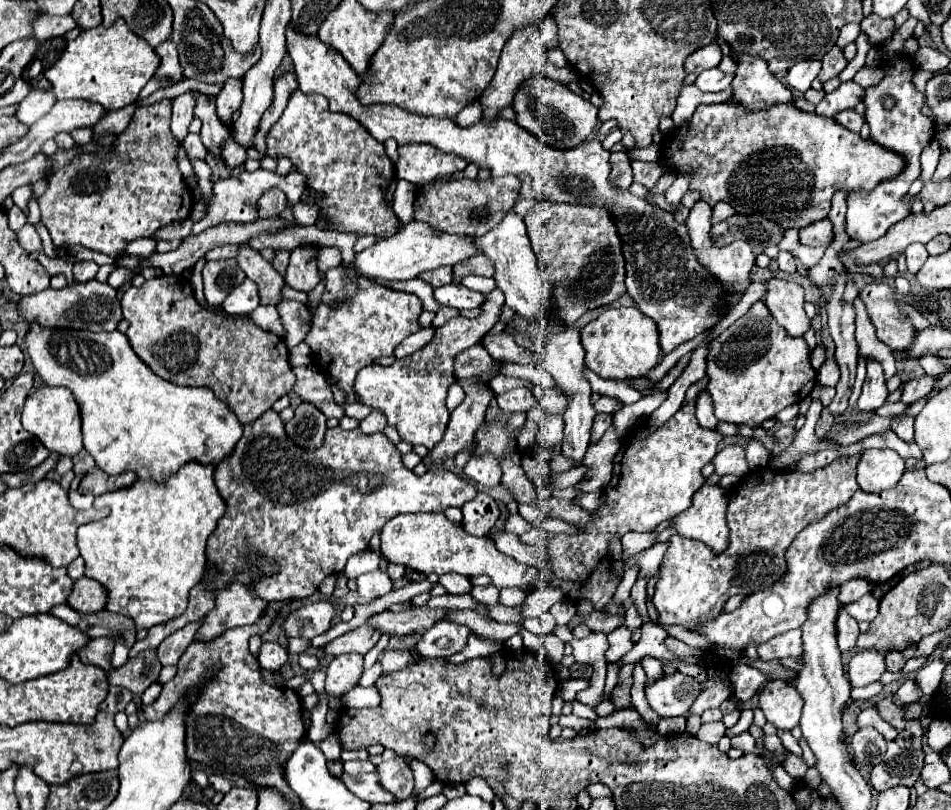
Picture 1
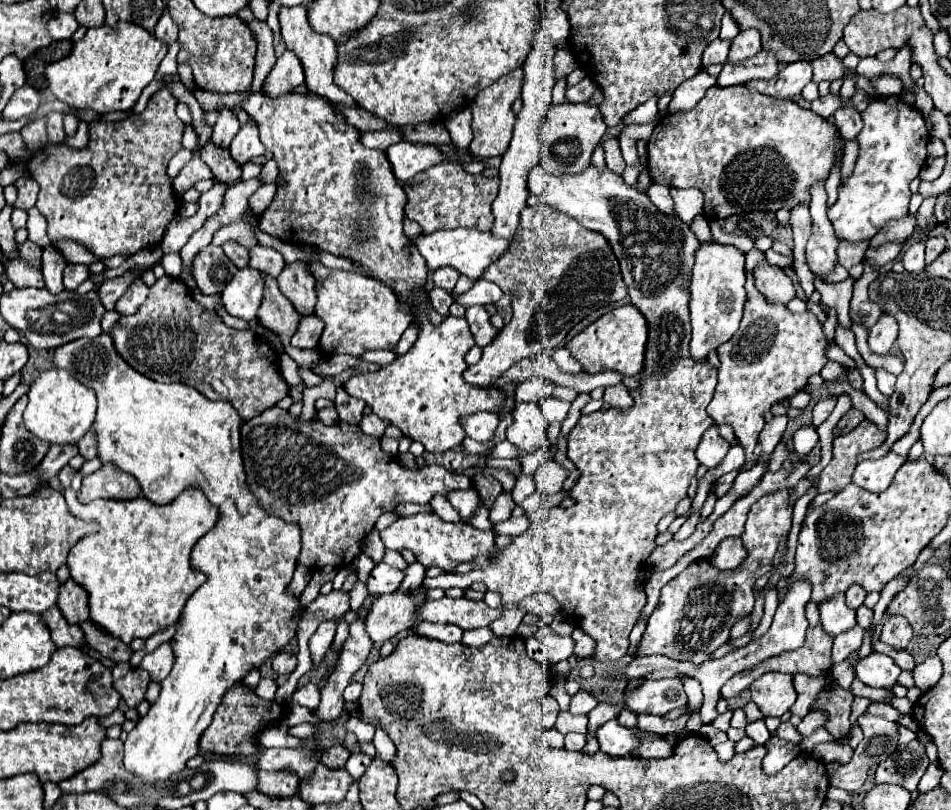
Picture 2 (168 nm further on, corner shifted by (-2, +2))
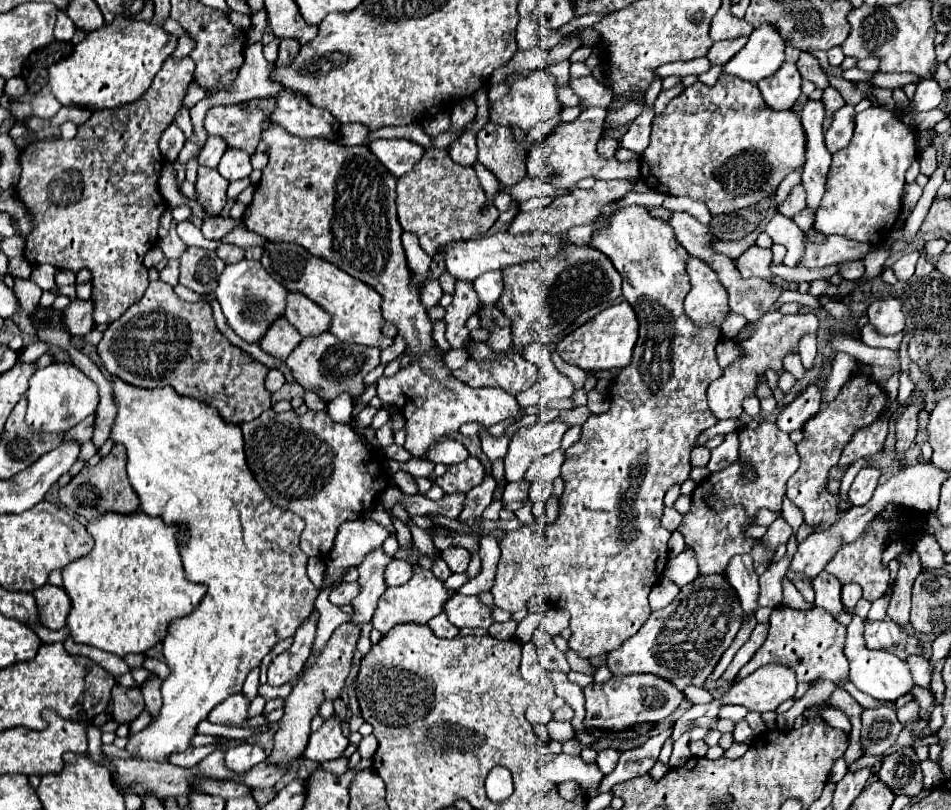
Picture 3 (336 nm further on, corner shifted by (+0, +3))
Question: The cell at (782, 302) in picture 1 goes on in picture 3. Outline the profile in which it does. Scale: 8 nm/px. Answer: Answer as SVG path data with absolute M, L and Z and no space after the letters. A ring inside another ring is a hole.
M751 246L749 250L745 250L739 256L737 268L739 268L741 276L759 276L763 280L773 280L771 264L773 264L771 250L763 250L759 246Z

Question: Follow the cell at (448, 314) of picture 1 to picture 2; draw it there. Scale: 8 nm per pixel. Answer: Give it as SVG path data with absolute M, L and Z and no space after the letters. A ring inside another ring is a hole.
M435 287L435 289L429 291L429 299L431 299L431 303L433 303L433 309L435 309L439 315L445 315L445 317L449 315L449 305L453 303L453 297L451 297L449 291Z

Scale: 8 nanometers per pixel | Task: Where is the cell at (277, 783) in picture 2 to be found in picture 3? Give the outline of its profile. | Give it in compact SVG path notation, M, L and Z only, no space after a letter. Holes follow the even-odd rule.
M349 622L341 624L333 632L331 640L327 642L327 646L321 652L321 656L317 658L317 662L305 672L305 676L299 680L299 684L291 690L291 694L285 700L285 716L281 718L281 726L275 734L275 746L273 746L271 754L267 756L269 764L287 766L295 758L299 758L299 754L303 754L303 748L307 746L307 740L309 740L309 734L311 734L309 722L317 714L319 704L327 698L331 698L331 700L339 698L339 694L345 686L345 678L347 678L349 668L351 668L351 658L353 658L359 634L361 634L361 630L355 624L349 624Z

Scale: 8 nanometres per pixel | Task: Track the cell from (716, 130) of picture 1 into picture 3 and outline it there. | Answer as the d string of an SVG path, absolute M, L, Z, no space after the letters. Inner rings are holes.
M721 76L715 86L695 82L673 98L667 108L655 116L647 150L641 154L641 180L649 190L669 196L689 196L703 200L713 216L753 206L769 198L781 180L805 164L807 136L795 110L775 112L763 104L757 84L735 76Z

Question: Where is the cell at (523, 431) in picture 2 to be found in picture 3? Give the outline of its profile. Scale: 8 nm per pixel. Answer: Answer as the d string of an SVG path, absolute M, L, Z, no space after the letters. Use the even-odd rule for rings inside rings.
M553 420L551 428L543 424L535 424L535 426L523 426L517 432L513 432L509 452L503 458L505 478L509 482L523 480L525 470L533 462L555 452L561 446L561 438L567 430L569 426L565 426L559 420Z

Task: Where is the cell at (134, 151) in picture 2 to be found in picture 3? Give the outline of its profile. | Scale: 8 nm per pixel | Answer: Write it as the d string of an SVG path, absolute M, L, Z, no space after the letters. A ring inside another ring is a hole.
M167 58L149 90L133 104L115 110L95 110L93 116L79 126L75 138L35 140L21 152L23 170L17 184L17 194L33 216L33 230L25 236L25 258L31 264L49 262L55 268L67 268L73 272L89 268L93 276L93 316L97 324L115 322L127 308L131 308L131 304L141 300L149 286L143 256L157 246L159 218L167 210L157 186L159 172L165 164L159 150L159 140L165 128L173 124L173 118L187 96L189 84L193 82L193 70L195 64L189 58Z

